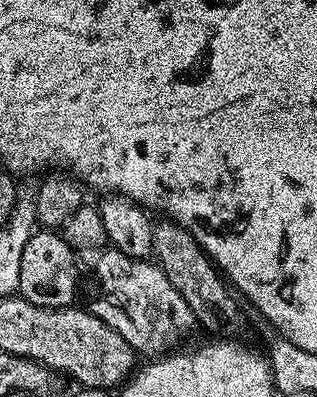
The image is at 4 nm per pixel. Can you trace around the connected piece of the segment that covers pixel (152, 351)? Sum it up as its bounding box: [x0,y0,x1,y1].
[90,247,197,358]

